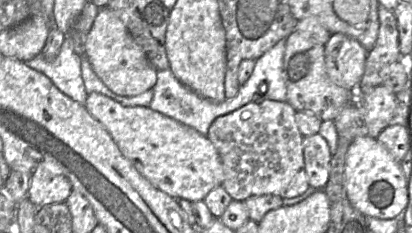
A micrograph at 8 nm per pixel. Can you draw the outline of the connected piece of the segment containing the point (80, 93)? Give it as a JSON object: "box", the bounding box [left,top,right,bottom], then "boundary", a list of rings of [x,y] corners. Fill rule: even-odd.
{"box":[25,36,87,105],"boundary":[[[66,36],[57,57],[48,62],[40,53],[25,62],[28,67],[46,75],[72,100],[84,105],[87,93],[81,75],[81,57],[74,51],[73,41]]]}

